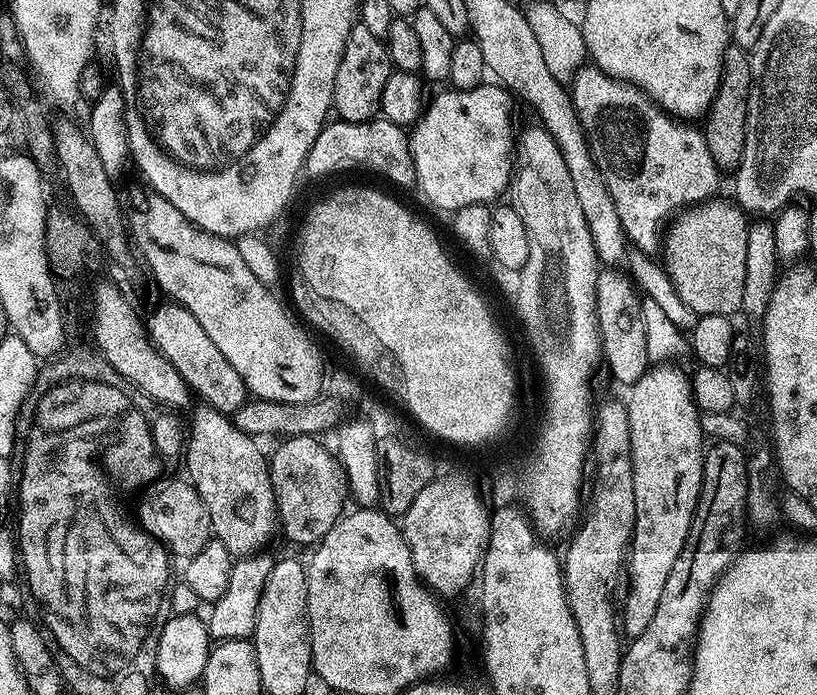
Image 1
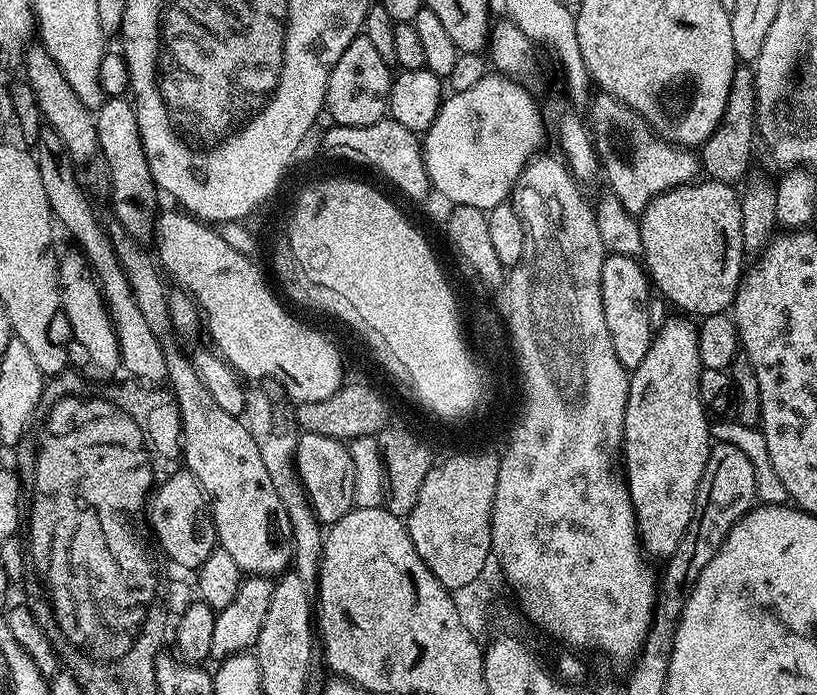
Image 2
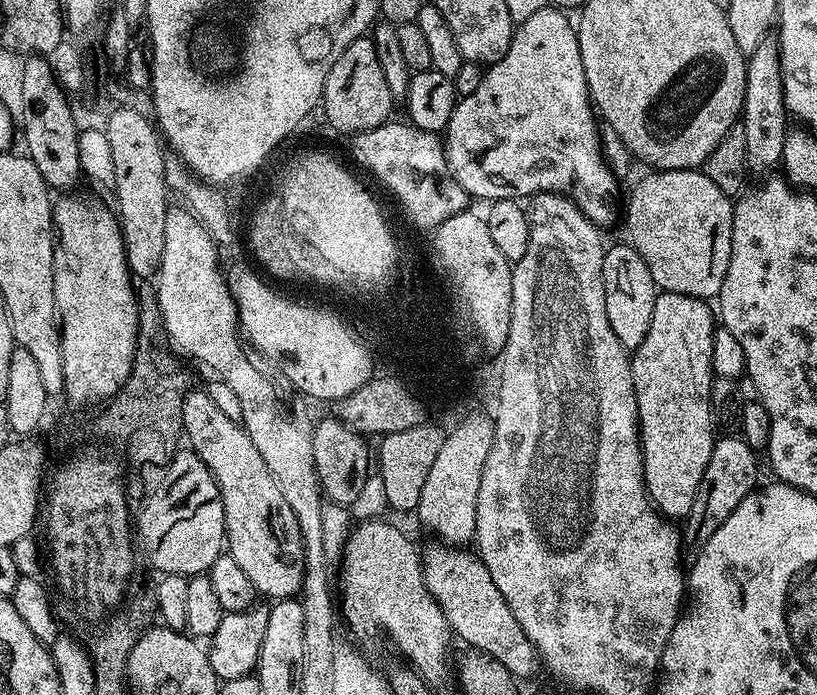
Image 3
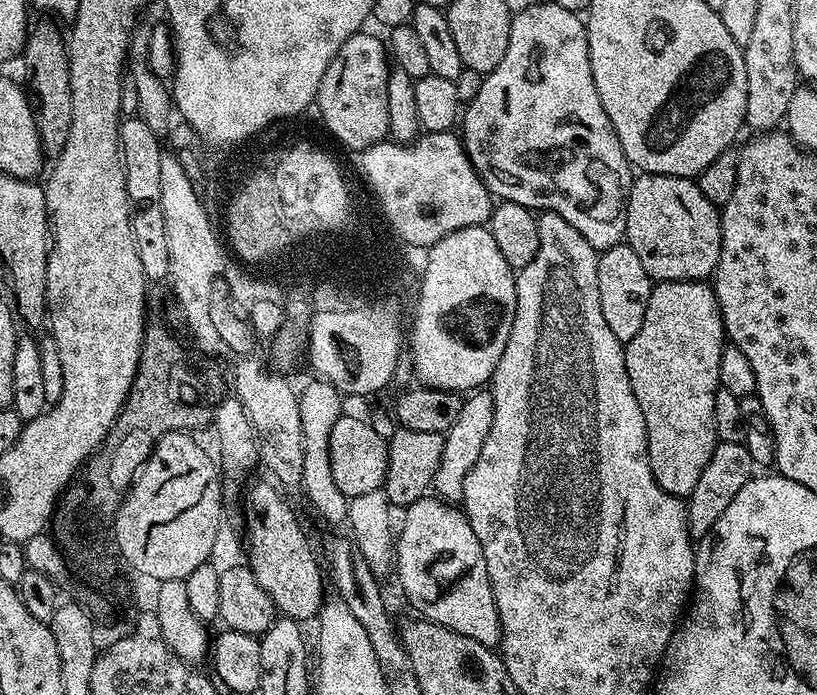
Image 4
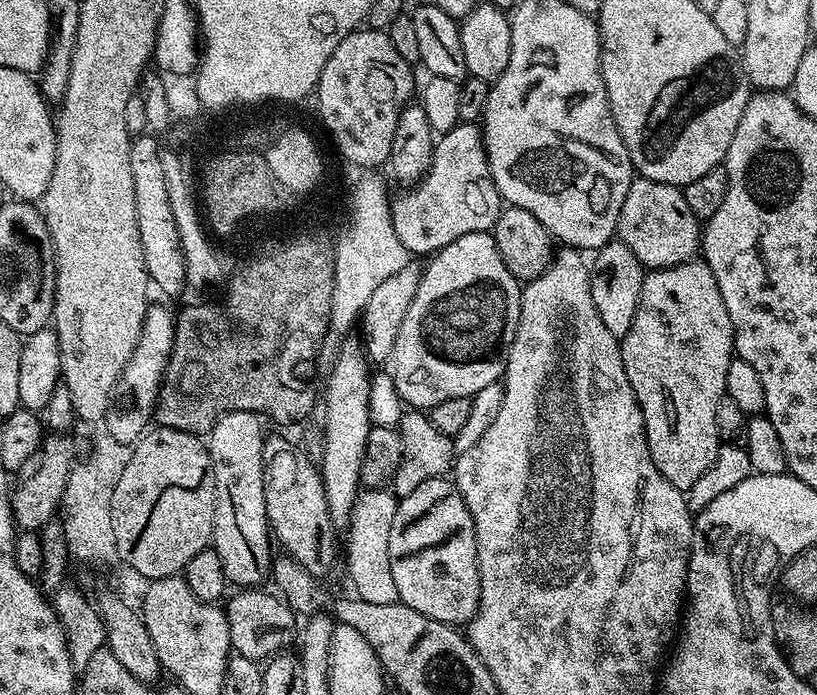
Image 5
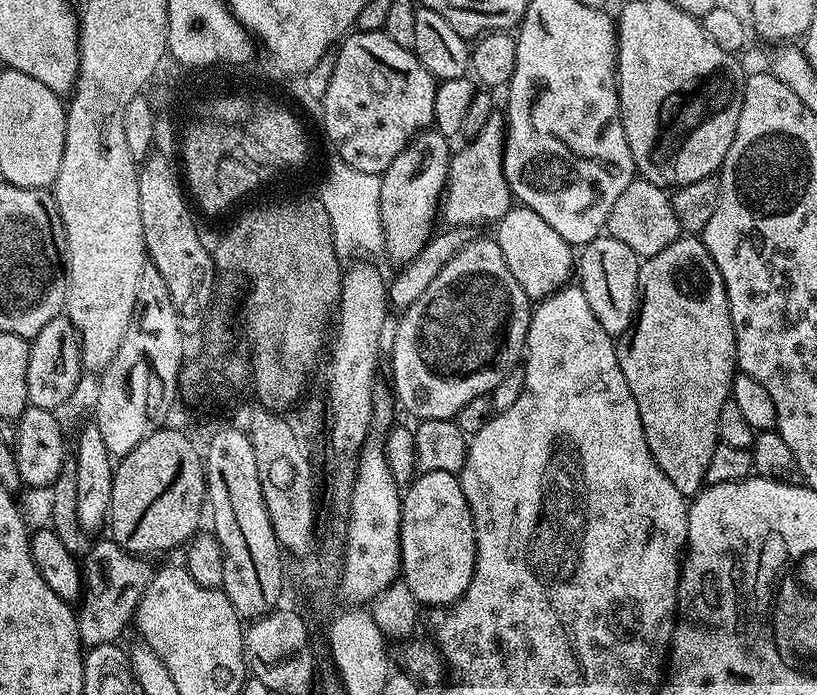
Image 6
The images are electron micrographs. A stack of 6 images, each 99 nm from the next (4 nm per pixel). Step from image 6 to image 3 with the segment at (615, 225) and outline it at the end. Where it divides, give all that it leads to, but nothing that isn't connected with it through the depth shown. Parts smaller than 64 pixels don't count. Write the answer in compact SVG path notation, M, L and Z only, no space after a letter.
M683 168L682 170L652 170L647 173L632 188L628 196L628 236L632 249L642 254L642 262L650 266L650 274L654 278L657 289L660 292L673 292L674 294L686 294L690 298L711 301L719 297L722 290L722 282L726 282L726 266L730 266L730 246L732 245L732 209L734 207L733 197L728 196L700 168Z

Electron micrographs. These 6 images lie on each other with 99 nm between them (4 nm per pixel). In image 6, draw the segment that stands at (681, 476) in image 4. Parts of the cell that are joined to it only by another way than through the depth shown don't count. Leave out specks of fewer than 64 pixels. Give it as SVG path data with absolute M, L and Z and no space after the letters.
M682 234L653 256L640 260L636 299L638 307L632 324L615 341L618 366L630 394L634 394L634 402L638 402L646 446L650 446L654 462L684 497L691 498L705 487L706 466L710 466L710 454L714 454L718 443L718 410L730 399L732 378L738 372L726 286L703 239L696 234Z

